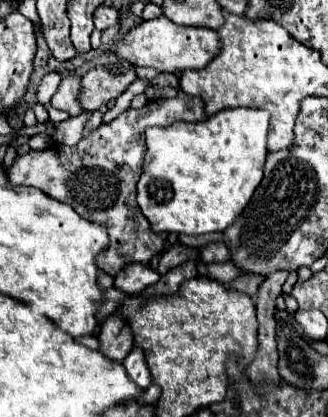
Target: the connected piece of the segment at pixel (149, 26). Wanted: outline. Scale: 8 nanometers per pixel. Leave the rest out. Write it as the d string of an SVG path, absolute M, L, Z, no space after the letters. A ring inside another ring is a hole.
M156 17L152 21L142 21L132 27L114 49L114 55L122 61L128 61L132 67L152 67L160 73L176 73L186 69L202 69L206 67L214 55L218 55L220 39L216 31L206 27L178 27L170 19Z

